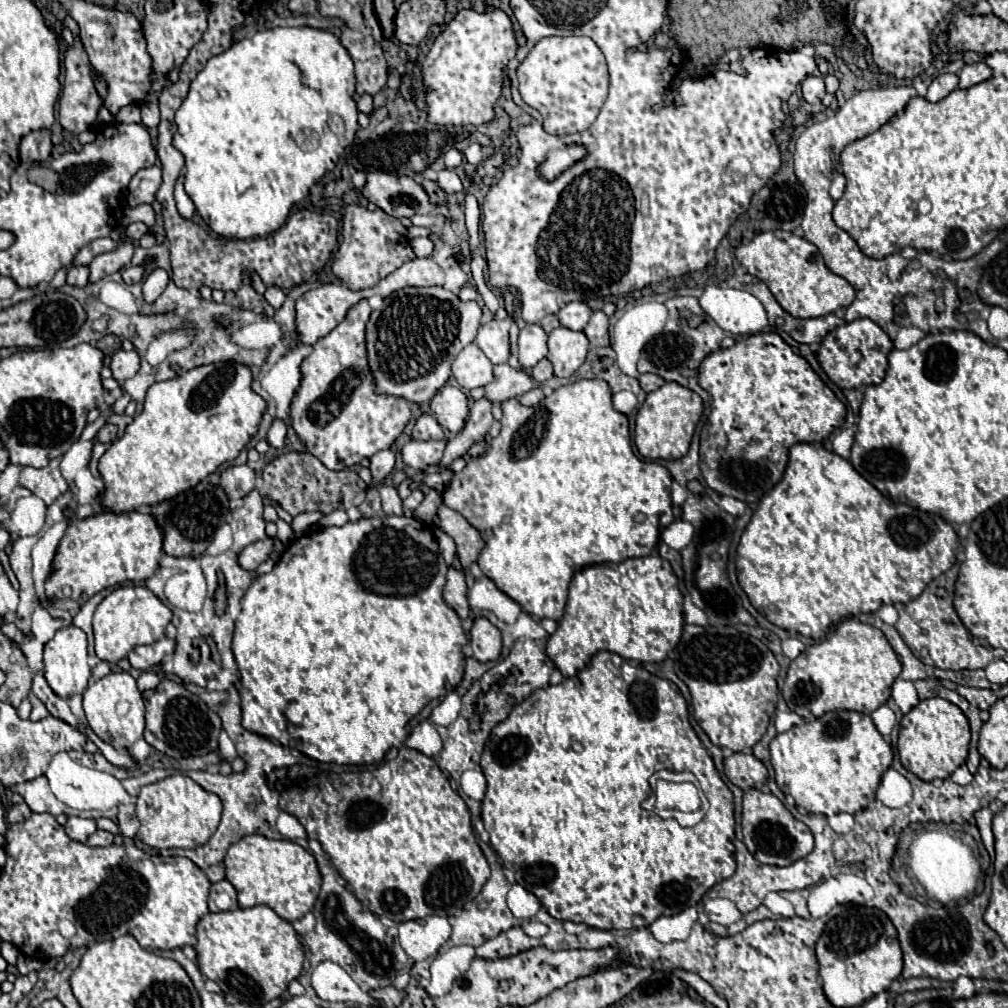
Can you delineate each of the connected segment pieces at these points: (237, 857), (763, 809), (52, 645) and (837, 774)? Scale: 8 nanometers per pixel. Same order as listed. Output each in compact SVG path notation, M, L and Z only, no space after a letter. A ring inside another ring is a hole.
M259 834L243 836L227 850L223 862L227 880L231 880L237 890L241 908L265 904L287 922L303 918L313 908L321 890L321 872L313 854L291 840L269 840Z
M747 790L743 796L743 840L749 852L763 864L769 866L791 866L793 862L805 858L813 850L811 830L793 818L793 814L783 806L783 802L761 790Z
M67 626L59 630L47 644L43 652L43 676L51 690L59 698L69 698L71 694L83 694L91 676L91 668L87 664L87 636L83 630L75 626Z
M827 712L821 718L793 726L787 732L777 734L771 740L771 764L775 770L777 786L795 798L797 806L803 806L811 814L833 816L839 812L855 814L861 808L867 808L875 800L875 790L881 782L881 776L887 772L893 760L891 746L883 740L873 720L861 712Z

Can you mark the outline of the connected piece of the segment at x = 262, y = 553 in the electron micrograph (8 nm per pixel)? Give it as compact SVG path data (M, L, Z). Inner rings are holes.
M265 538L265 540L259 540L259 542L253 542L249 544L241 556L239 556L239 564L241 568L245 570L255 570L261 562L265 562L269 558L269 552L273 550L273 538Z

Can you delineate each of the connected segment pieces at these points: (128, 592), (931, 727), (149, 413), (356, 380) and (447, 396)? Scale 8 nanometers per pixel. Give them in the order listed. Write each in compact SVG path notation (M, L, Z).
M119 586L95 610L95 654L105 662L119 662L139 644L153 644L165 638L165 626L171 620L171 610L145 586Z
M929 698L921 700L909 714L903 716L899 728L899 742L897 750L901 756L901 764L919 776L921 780L935 780L935 778L949 778L961 764L967 760L969 752L969 722L959 706L943 700L943 698Z
M207 364L207 366L199 366L199 368L193 368L173 380L165 380L165 382L155 382L149 390L147 390L147 398L145 398L145 406L143 406L143 412L139 416L133 418L133 422L125 428L123 436L117 438L109 448L107 452L101 456L99 460L99 474L101 474L101 480L103 480L103 492L101 492L101 504L103 508L107 508L109 512L113 514L125 514L125 512L131 512L131 510L137 510L139 506L143 504L159 504L163 500L169 500L189 488L193 488L195 484L199 484L203 478L207 478L211 472L217 470L217 466L225 464L225 462L233 462L239 452L247 446L247 442L251 440L251 436L257 432L257 426L259 426L259 420L261 420L261 414L265 410L265 400L261 396L257 396L253 390L251 390L251 380L253 380L253 374L251 374L251 368L243 366L243 364Z
M367 300L353 304L345 318L311 346L311 354L301 362L301 386L291 402L293 428L307 450L329 470L347 470L363 458L389 448L411 420L407 400L395 396L377 396L371 388L371 370L367 368L365 324L371 308Z
M445 384L433 398L431 398L431 412L435 420L449 432L457 434L463 430L465 420L469 416L467 396L461 388Z

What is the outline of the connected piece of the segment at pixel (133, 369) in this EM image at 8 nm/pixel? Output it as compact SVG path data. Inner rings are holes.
M117 350L111 358L111 364L109 364L111 372L113 372L113 378L117 382L123 382L127 378L133 378L139 370L139 354L135 350L131 352L125 352L125 350Z

